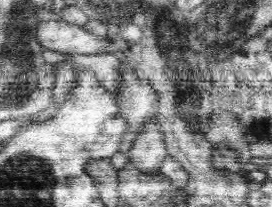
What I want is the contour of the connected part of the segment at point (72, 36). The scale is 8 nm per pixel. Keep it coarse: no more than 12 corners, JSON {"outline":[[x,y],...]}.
{"outline":[[42,21],[36,39],[62,54],[115,50],[107,36],[66,21]]}

